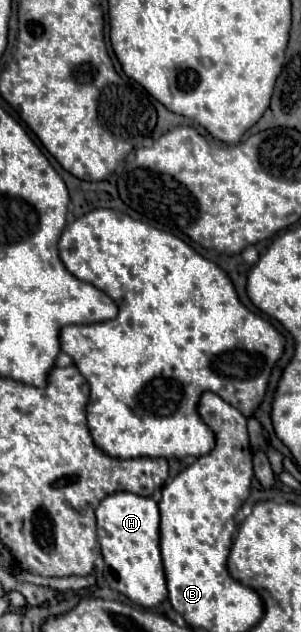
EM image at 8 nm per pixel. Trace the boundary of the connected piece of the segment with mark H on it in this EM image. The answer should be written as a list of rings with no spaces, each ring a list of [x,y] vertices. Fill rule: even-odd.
[[[113,493],[107,495],[99,507],[97,515],[97,537],[101,543],[101,553],[105,559],[103,577],[111,589],[127,595],[133,603],[141,607],[157,607],[167,599],[165,573],[159,553],[159,507],[151,497],[141,497],[135,493]]]

